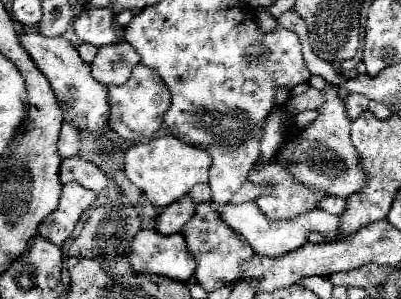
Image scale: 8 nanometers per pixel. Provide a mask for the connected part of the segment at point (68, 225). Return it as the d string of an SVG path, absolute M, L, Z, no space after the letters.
M79 183L63 185L63 193L59 199L59 207L47 215L45 221L39 225L39 235L49 239L55 245L61 245L75 229L81 213L97 199L97 195Z

